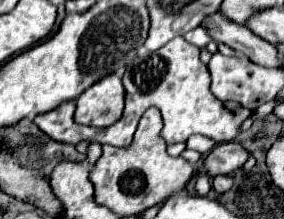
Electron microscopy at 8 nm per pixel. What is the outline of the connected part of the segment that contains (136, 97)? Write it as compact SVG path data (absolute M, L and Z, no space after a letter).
M175 37L159 51L149 53L145 57L137 57L131 63L127 63L127 69L123 75L123 87L125 87L125 111L123 111L123 117L111 127L97 129L97 127L85 127L75 123L73 121L75 103L71 101L63 103L55 111L37 115L33 121L41 131L45 131L51 139L59 143L77 145L81 141L91 141L91 143L97 141L101 145L129 147L133 141L133 133L137 129L139 117L149 107L157 107L163 115L161 137L165 139L167 145L181 143L181 141L185 143L195 133L211 137L217 143L231 141L239 135L239 125L251 115L251 111L235 102L228 102L228 107L225 107L223 101L219 101L209 91L209 71L199 59L199 47L187 43L183 37Z

